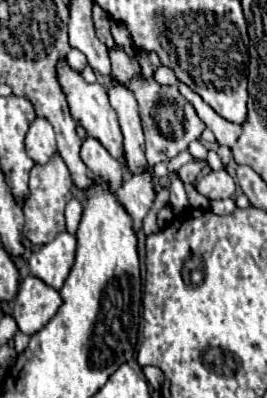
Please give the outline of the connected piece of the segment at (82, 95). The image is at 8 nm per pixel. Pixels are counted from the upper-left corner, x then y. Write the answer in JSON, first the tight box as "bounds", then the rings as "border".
{"bounds":[56,59,124,159],"border":[[[60,59],[56,63],[56,79],[58,79],[60,87],[62,87],[62,93],[66,95],[72,119],[86,129],[88,137],[98,139],[108,149],[108,153],[112,157],[120,159],[124,155],[124,151],[122,151],[122,133],[120,133],[118,117],[116,117],[116,113],[112,113],[112,105],[108,101],[108,93],[106,93],[104,85],[100,85],[100,83],[86,83],[84,77],[76,69],[72,69],[66,59]]]}

